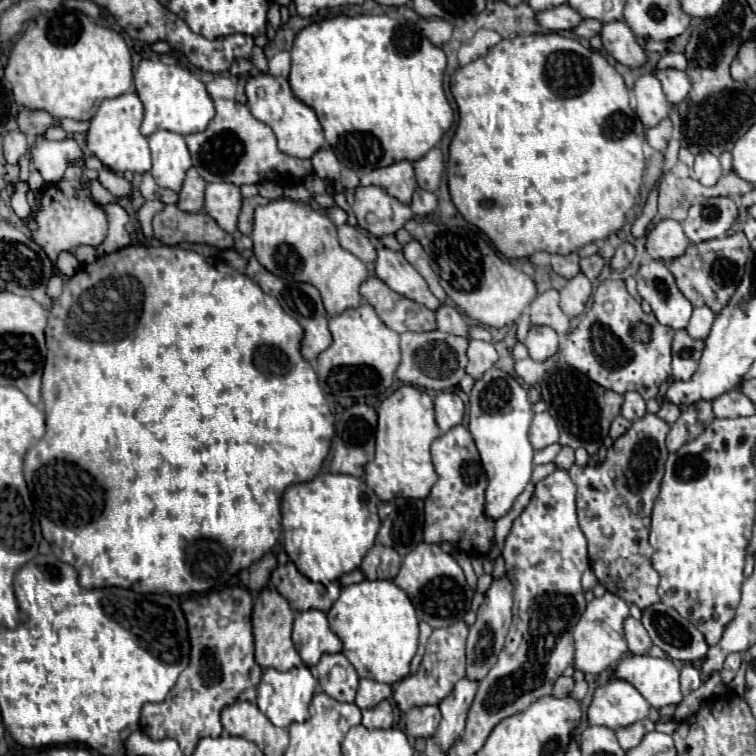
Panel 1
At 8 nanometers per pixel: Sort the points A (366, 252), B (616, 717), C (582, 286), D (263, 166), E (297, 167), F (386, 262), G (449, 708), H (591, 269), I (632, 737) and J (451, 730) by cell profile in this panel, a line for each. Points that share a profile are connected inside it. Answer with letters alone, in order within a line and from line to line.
A
B
C
D E
F
G J
H
I

